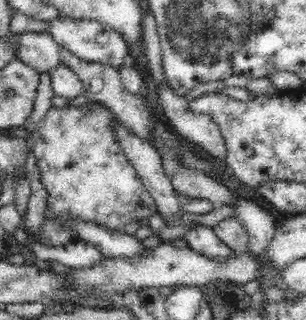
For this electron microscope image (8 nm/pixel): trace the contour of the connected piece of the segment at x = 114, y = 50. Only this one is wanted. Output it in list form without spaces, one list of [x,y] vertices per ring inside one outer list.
[[[61,18],[48,21],[47,33],[55,40],[60,48],[69,50],[80,60],[86,62],[97,62],[106,66],[123,66],[123,60],[128,53],[128,45],[125,38],[109,24],[104,24],[99,20],[62,20]]]

